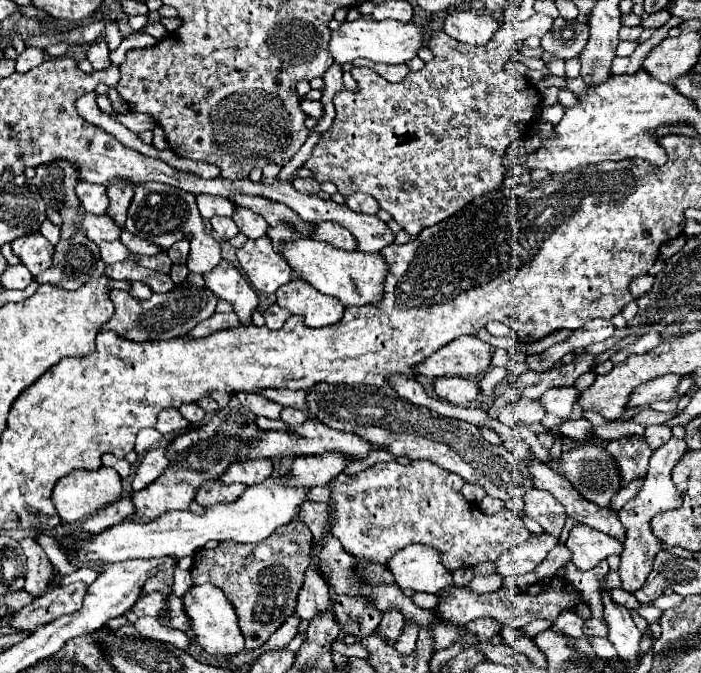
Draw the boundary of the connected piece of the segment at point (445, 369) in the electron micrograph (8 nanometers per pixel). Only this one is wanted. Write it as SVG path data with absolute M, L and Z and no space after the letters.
M463 335L435 351L417 371L427 377L479 377L491 367L495 347L473 335Z

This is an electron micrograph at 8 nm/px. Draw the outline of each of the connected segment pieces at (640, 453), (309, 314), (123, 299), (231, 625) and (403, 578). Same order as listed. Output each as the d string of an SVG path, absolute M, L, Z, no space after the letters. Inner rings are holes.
M639 437L637 439L625 439L625 441L623 439L609 441L607 453L617 463L619 477L621 477L621 487L627 487L633 479L645 477L649 457L653 455L653 451L649 449L649 445L645 443L643 437L641 439Z
M289 281L275 293L275 303L287 309L291 315L301 315L307 327L327 327L341 321L345 307L329 297L321 295L307 281Z
M179 285L167 293L155 293L151 299L135 299L127 291L113 289L111 301L115 305L115 313L105 323L103 331L115 331L125 339L131 341L147 341L147 339L171 339L187 335L197 323L209 319L215 311L215 303L219 301L213 291L207 287L195 287L195 285Z
M199 585L191 587L183 595L183 607L185 615L189 617L189 625L193 631L193 641L209 655L217 657L233 657L245 649L245 639L237 625L237 615L233 611L233 605L225 599L225 595L215 585Z
M423 543L407 545L397 551L387 567L393 571L395 585L401 589L437 593L453 585L451 571L441 563L441 551L437 553L433 547Z

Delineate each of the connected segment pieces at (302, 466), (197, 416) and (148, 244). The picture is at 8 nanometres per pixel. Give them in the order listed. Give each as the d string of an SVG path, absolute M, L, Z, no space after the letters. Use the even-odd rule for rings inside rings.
M303 455L301 459L293 461L293 467L289 469L289 483L301 487L327 485L331 479L341 475L347 465L349 459L341 459L341 455Z
M195 403L181 405L179 411L181 411L181 415L183 415L189 423L193 423L193 425L197 425L197 423L201 423L201 421L205 419L205 411L203 411L199 405L195 405Z
M123 231L123 233L121 233L121 241L123 241L125 247L129 247L131 251L135 251L135 253L139 253L139 255L147 255L147 257L159 255L159 253L163 251L163 249L161 249L159 245L155 245L153 241L145 241L145 239L137 237L137 235L131 235L129 231Z

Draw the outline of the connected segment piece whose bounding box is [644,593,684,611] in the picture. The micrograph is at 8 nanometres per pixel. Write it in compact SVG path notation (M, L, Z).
M673 593L669 596L662 594L653 603L644 604L644 606L651 606L652 605L657 609L664 611L664 610L667 610L670 608L674 608L683 600L684 600L684 598L681 595L676 594L676 593Z

